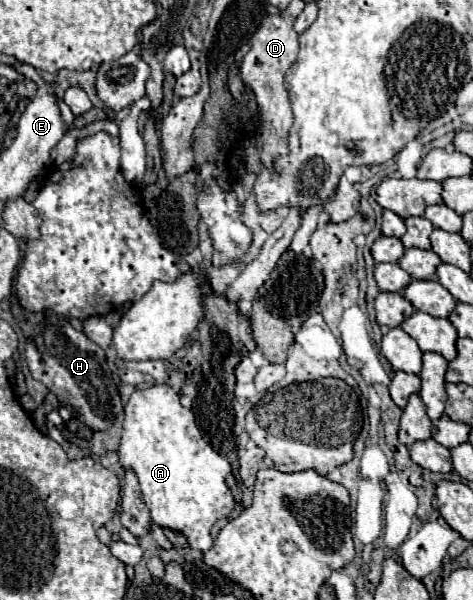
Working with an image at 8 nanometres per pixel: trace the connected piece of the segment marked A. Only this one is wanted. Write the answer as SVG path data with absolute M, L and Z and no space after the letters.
M153 385L147 389L135 389L125 405L125 421L123 421L123 435L119 443L119 463L125 471L133 471L139 479L143 501L151 511L153 523L159 527L169 527L179 531L187 537L191 549L207 551L211 547L211 527L217 519L227 517L233 507L233 495L229 493L225 479L231 471L231 465L211 449L207 441L203 441L195 417L191 409L185 409L179 403L179 393L169 385Z

